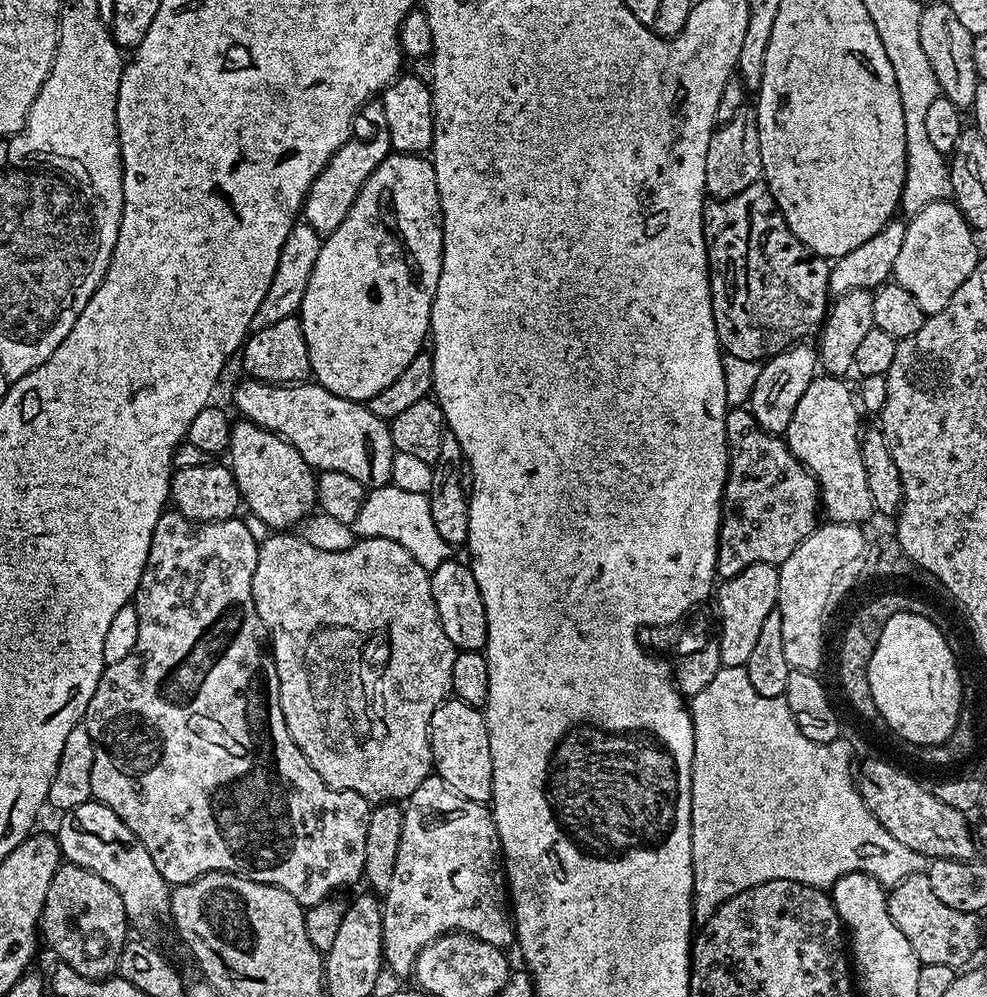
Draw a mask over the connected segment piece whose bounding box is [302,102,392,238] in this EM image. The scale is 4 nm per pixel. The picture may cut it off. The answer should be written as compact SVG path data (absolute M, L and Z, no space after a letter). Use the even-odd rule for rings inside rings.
M380 103L365 104L360 110L359 119L365 120L370 127L376 129L365 140L350 138L346 141L332 155L330 162L318 174L318 178L314 178L304 199L303 223L309 224L322 238L334 234L334 230L338 230L338 226L342 226L342 222L346 222L346 218L350 214L350 206L354 206L354 198L358 198L366 178L370 178L370 174L374 174L376 167L392 152L390 134L386 126L386 114Z

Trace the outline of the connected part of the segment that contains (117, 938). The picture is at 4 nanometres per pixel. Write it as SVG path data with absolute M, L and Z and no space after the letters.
M67 862L61 863L50 882L50 890L46 890L46 902L38 928L42 933L43 943L45 940L52 947L59 963L73 967L78 970L78 974L91 980L105 980L108 976L117 975L122 950L130 939L128 915L122 906L122 898L118 898L118 890L114 890L110 882L98 878L98 874L94 874L90 869Z

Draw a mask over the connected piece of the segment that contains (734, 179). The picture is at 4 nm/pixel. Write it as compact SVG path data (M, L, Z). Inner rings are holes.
M745 106L730 118L730 122L719 125L710 138L710 146L706 146L706 186L705 193L712 200L729 200L734 194L742 194L746 186L761 183L762 146L756 125L756 109Z

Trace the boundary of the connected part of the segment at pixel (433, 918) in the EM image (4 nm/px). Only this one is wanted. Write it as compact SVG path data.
M430 775L410 794L403 805L404 817L402 818L402 834L404 837L398 842L398 859L394 862L394 878L390 878L390 890L383 893L382 911L384 914L384 964L396 976L413 975L416 967L416 960L420 956L421 950L430 942L434 942L439 936L444 936L448 932L465 932L468 936L478 938L482 942L490 942L496 948L507 949L508 943L511 945L514 940L514 921L510 911L510 897L506 887L506 877L504 874L504 862L500 854L500 839L498 830L492 821L491 811L485 805L478 802L470 802L470 798L462 798L438 775Z

